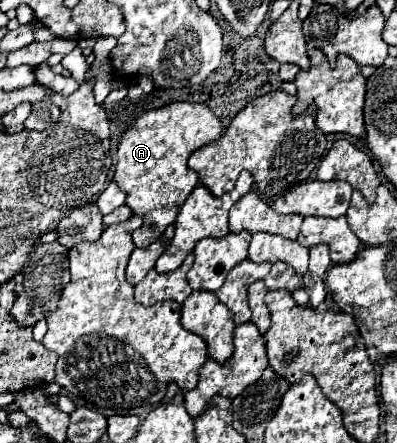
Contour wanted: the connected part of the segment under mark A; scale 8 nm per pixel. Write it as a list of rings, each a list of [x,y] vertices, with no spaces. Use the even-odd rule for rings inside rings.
[[[172,103],[172,105],[166,105],[162,109],[152,109],[152,111],[144,113],[122,135],[120,145],[118,145],[118,165],[116,165],[114,181],[128,195],[126,205],[136,215],[144,217],[144,225],[134,231],[134,245],[136,247],[148,247],[166,231],[168,225],[172,225],[176,221],[176,215],[178,215],[182,203],[186,201],[186,197],[192,193],[192,189],[198,183],[198,175],[186,165],[188,157],[196,149],[200,149],[212,141],[218,141],[222,131],[224,131],[224,127],[222,127],[220,119],[210,111],[208,105],[204,105],[204,103]]]

